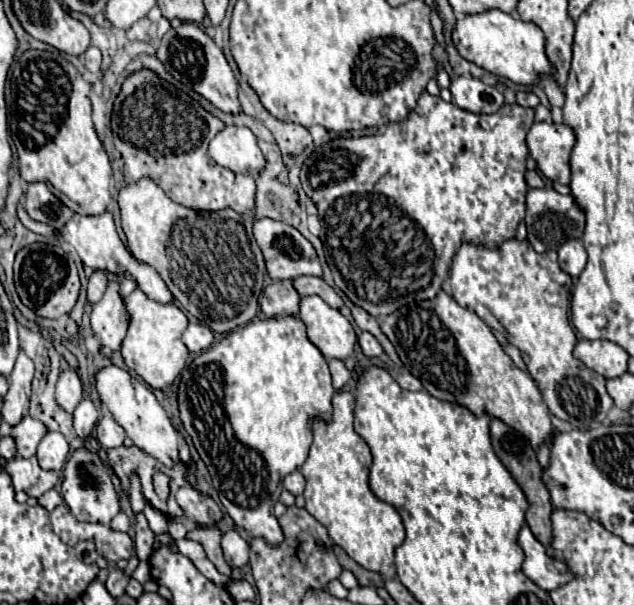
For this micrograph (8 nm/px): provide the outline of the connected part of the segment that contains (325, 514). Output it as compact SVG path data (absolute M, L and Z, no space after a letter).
M336 392L332 398L332 418L326 422L322 418L316 418L312 424L312 446L308 452L306 462L302 464L300 472L306 478L306 488L304 488L304 498L306 498L306 510L322 524L326 526L330 538L334 540L334 544L338 544L340 548L346 550L346 554L350 558L354 558L360 566L364 566L366 570L378 572L382 574L386 580L396 576L396 568L394 568L394 548L400 546L404 542L404 524L400 514L396 512L394 506L378 500L370 486L368 486L368 472L372 466L372 454L368 444L354 432L354 396L350 392Z

